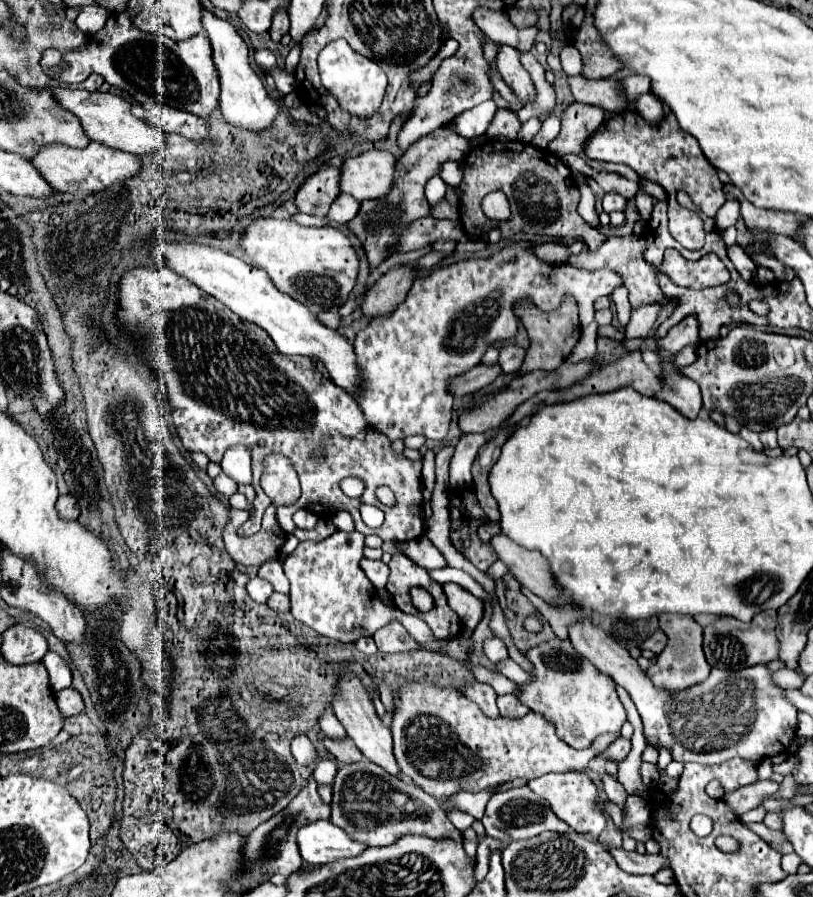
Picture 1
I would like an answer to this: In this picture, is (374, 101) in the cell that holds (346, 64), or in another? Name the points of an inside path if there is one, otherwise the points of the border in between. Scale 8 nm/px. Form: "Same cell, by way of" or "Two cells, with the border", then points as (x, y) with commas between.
Same cell, by way of (362, 84)

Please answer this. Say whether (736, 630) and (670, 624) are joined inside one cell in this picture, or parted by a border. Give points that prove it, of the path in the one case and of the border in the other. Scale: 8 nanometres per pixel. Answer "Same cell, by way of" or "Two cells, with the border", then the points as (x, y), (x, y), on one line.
Two cells, with the border (703, 627), (704, 633), (702, 648), (707, 663), (709, 663), (709, 665), (712, 668)

